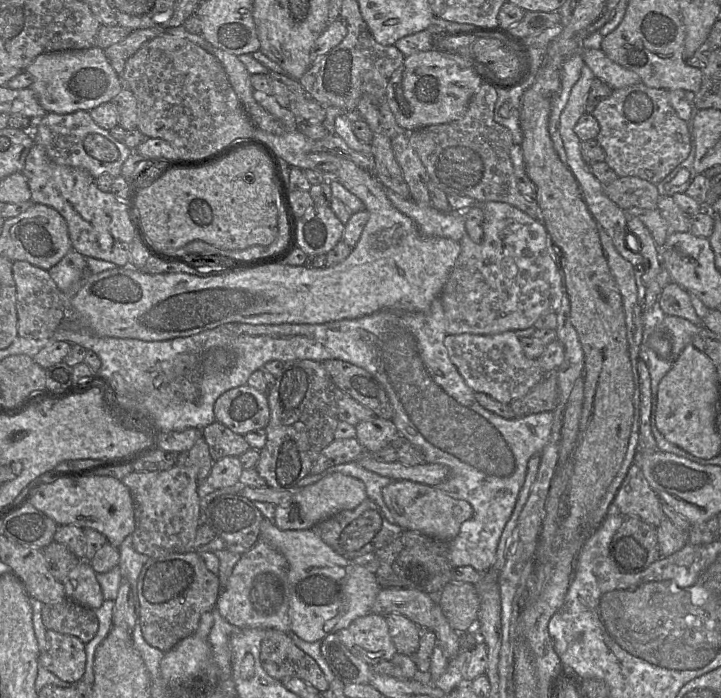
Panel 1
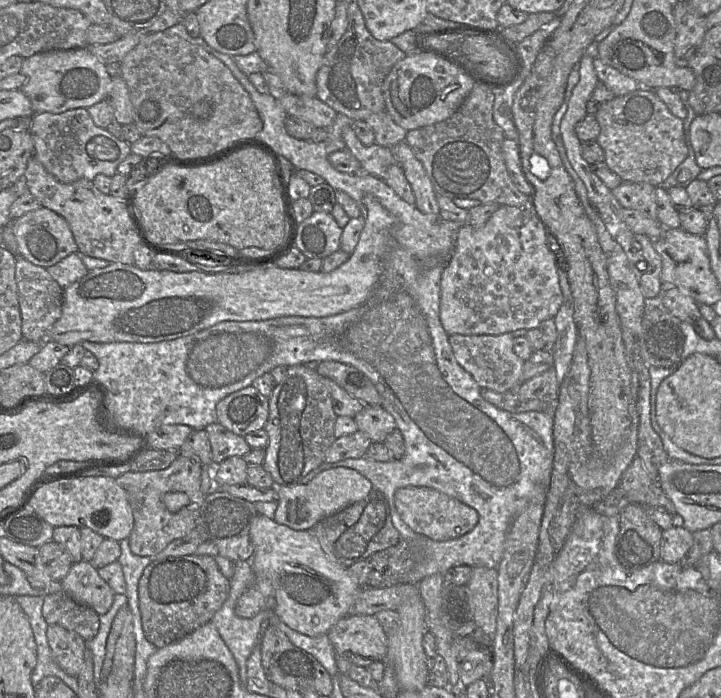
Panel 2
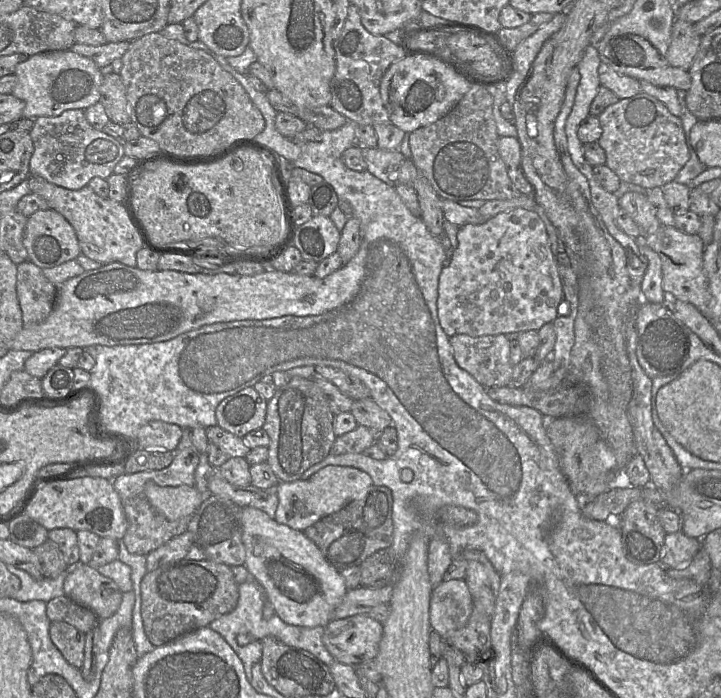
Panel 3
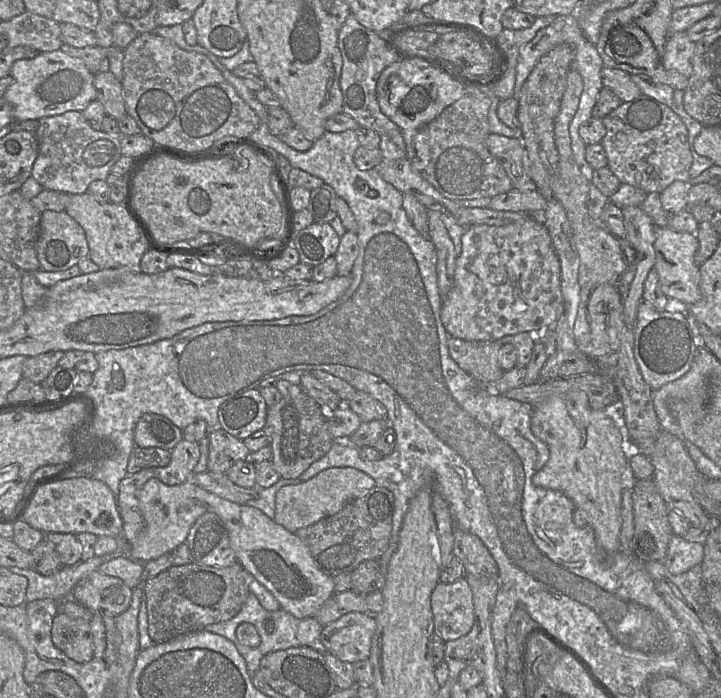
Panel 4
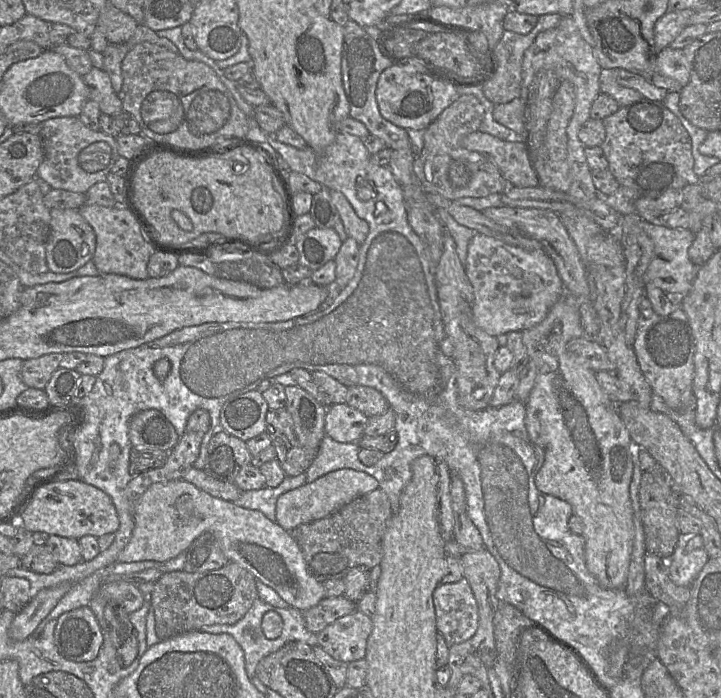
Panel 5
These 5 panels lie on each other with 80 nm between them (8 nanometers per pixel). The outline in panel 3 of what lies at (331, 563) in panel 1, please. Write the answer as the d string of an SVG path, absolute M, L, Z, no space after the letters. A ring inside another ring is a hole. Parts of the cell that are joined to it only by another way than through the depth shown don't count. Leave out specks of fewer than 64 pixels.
M243 507L242 529L242 542L246 551L244 566L263 586L275 614L287 624L308 628L325 627L333 619L334 610L348 591L341 573L326 561L317 545L303 531L278 523L262 510Z

